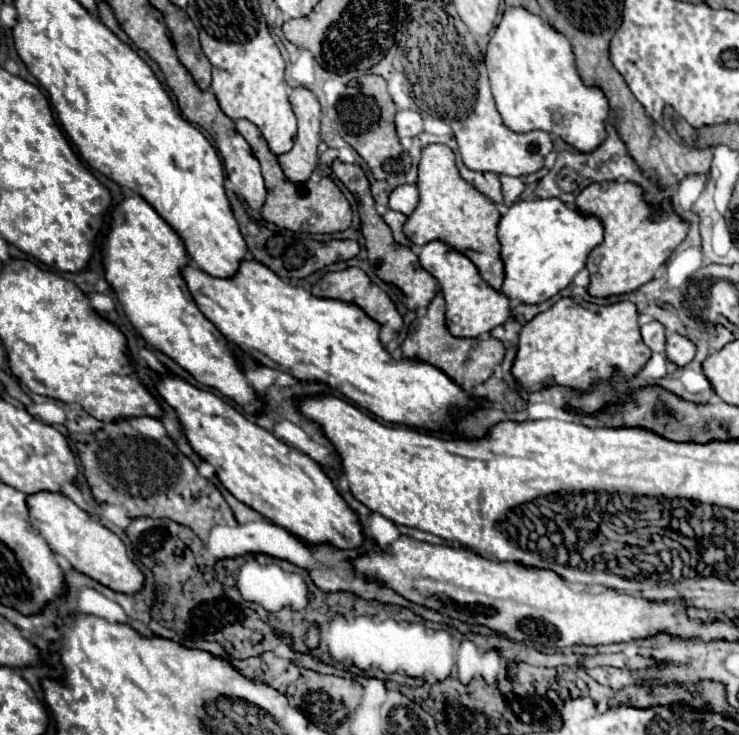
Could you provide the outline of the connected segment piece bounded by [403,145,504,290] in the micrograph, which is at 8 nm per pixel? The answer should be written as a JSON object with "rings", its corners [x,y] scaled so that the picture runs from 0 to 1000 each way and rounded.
{"rings":[[[581,197],[572,203],[567,222],[567,279],[553,293],[545,314],[562,333],[581,328],[602,328],[613,339],[629,344],[651,369],[651,377],[668,393],[677,395],[682,380],[682,361],[678,355],[678,333],[673,325],[673,306],[678,290],[673,279],[635,252],[616,224],[616,211],[605,197]]]}

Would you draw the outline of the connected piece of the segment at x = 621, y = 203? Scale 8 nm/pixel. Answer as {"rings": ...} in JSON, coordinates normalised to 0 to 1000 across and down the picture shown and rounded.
{"rings":[[[854,246],[802,249],[781,265],[778,282],[789,290],[808,293],[819,306],[819,328],[808,333],[794,352],[800,371],[797,399],[802,404],[843,401],[878,385],[932,314],[932,303],[922,298],[911,282],[889,298],[881,279],[870,271],[867,252]]]}

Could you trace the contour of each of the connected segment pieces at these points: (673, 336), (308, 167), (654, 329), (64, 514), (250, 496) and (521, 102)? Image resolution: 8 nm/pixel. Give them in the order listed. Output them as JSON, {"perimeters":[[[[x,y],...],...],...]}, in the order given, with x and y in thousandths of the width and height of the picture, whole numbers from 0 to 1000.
{"perimeters":[[[[905,453],[903,456],[903,486],[916,494],[919,499],[930,497],[932,491],[938,491],[940,480],[943,480],[943,472],[935,461],[919,456],[919,453]]],[[[399,118],[391,129],[391,137],[402,156],[405,178],[396,203],[378,211],[378,222],[383,227],[383,235],[394,246],[410,249],[421,241],[424,230],[429,227],[429,200],[434,192],[432,189],[434,146],[429,132],[413,118]]],[[[881,437],[870,442],[867,456],[881,478],[889,478],[889,480],[900,478],[900,445],[892,437]]],[[[47,671],[39,673],[37,684],[45,717],[58,728],[58,733],[77,755],[96,766],[99,774],[104,774],[112,782],[120,782],[123,788],[134,790],[137,796],[158,807],[180,810],[191,804],[191,799],[196,796],[196,782],[175,761],[169,739],[153,722],[129,709],[120,698],[107,693],[93,676],[83,671]]],[[[218,513],[212,532],[240,559],[264,616],[291,635],[302,663],[326,684],[413,739],[445,739],[453,747],[483,747],[491,741],[486,701],[467,684],[451,654],[418,619],[340,576],[299,540],[267,529],[242,513]]],[[[686,10],[678,31],[670,39],[670,48],[662,56],[662,64],[656,72],[656,88],[659,88],[673,151],[681,167],[691,178],[713,181],[721,176],[732,176],[740,181],[751,181],[767,197],[778,200],[786,208],[800,208],[821,186],[819,167],[824,159],[824,140],[819,127],[813,124],[813,118],[797,118],[789,113],[789,107],[778,94],[775,69],[767,50],[751,42],[740,26],[721,20],[708,10]]]]}

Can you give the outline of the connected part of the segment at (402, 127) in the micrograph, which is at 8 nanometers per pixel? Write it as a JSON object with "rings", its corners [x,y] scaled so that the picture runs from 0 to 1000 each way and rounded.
{"rings":[[[540,151],[535,159],[535,173],[540,181],[541,195],[545,203],[553,210],[553,203],[559,200],[559,189],[572,181],[572,159],[564,151]]]}

